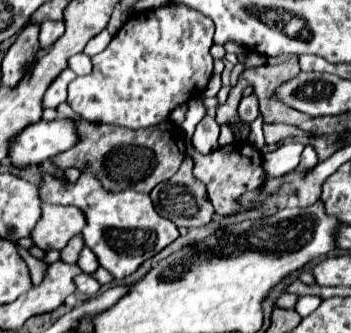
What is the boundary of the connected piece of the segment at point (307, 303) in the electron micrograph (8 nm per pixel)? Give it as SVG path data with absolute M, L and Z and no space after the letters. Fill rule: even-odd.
M303 295L303 297L299 297L299 301L297 301L297 305L295 305L295 311L301 311L301 317L307 317L307 315L313 313L319 305L321 305L321 299L319 299L319 297Z

